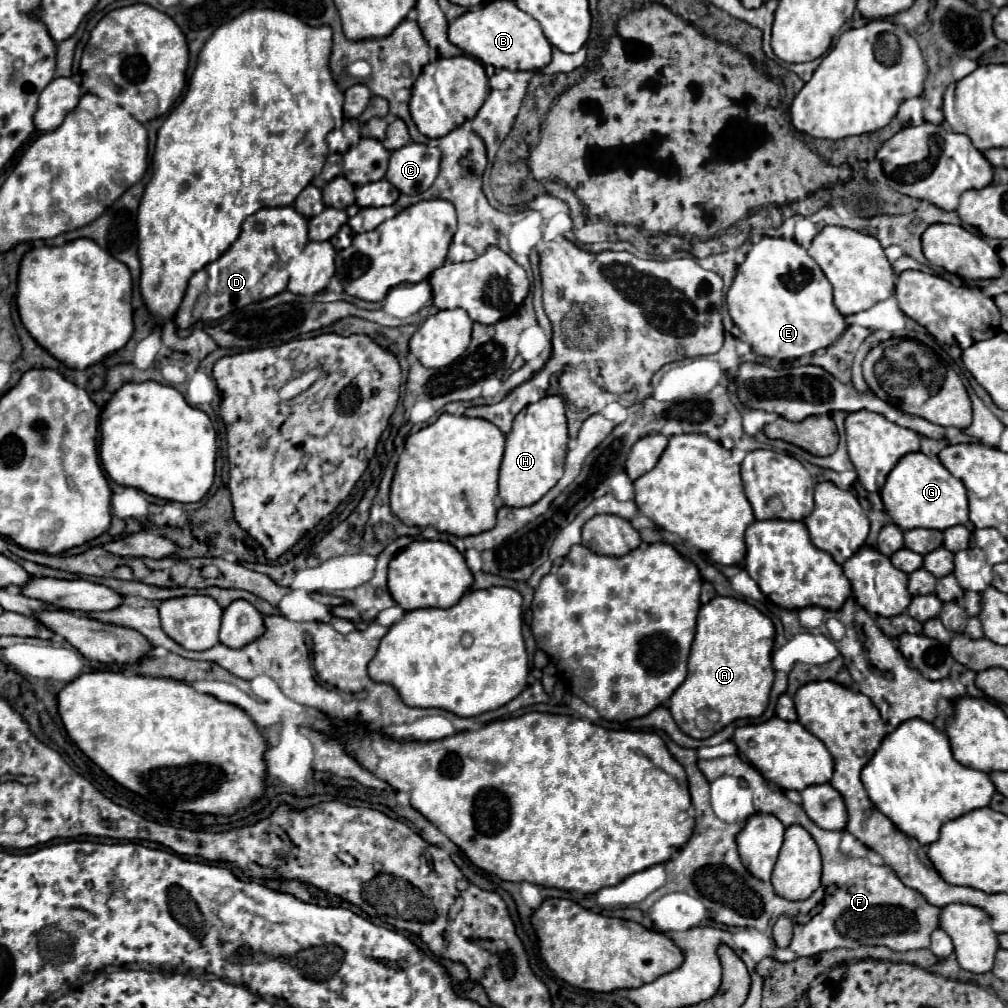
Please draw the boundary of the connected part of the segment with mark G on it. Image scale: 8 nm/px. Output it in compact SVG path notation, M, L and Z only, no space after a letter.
M920 451L908 453L900 459L900 463L890 471L880 497L886 513L902 531L916 527L944 531L948 527L968 523L968 497L964 483L950 475L938 457L928 457Z

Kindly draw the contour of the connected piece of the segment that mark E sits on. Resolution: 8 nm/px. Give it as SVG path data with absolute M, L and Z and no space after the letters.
M762 237L758 243L754 243L746 255L746 261L738 267L734 283L726 295L726 303L734 325L740 329L740 339L750 343L760 355L782 361L798 359L830 347L846 329L844 315L840 315L832 301L832 285L808 251L792 239Z

